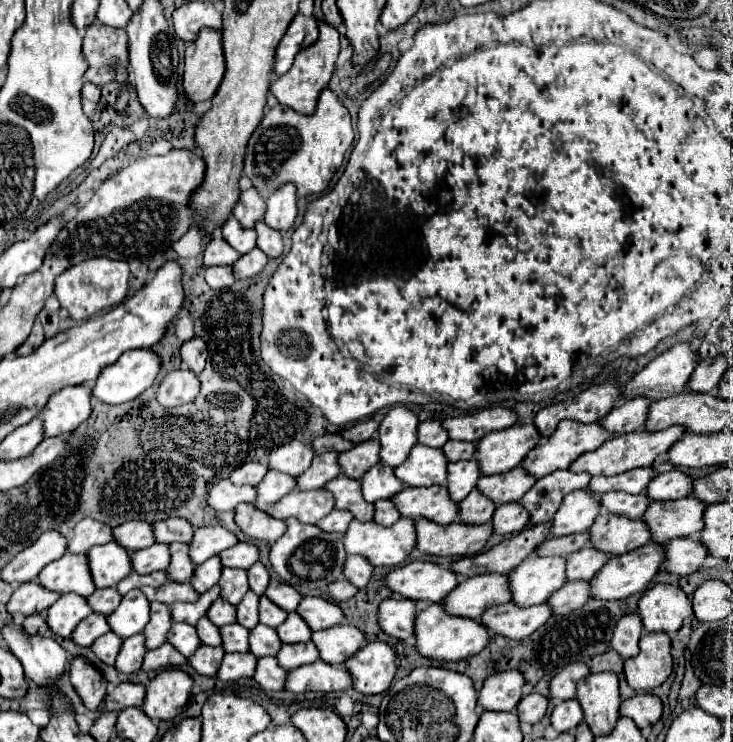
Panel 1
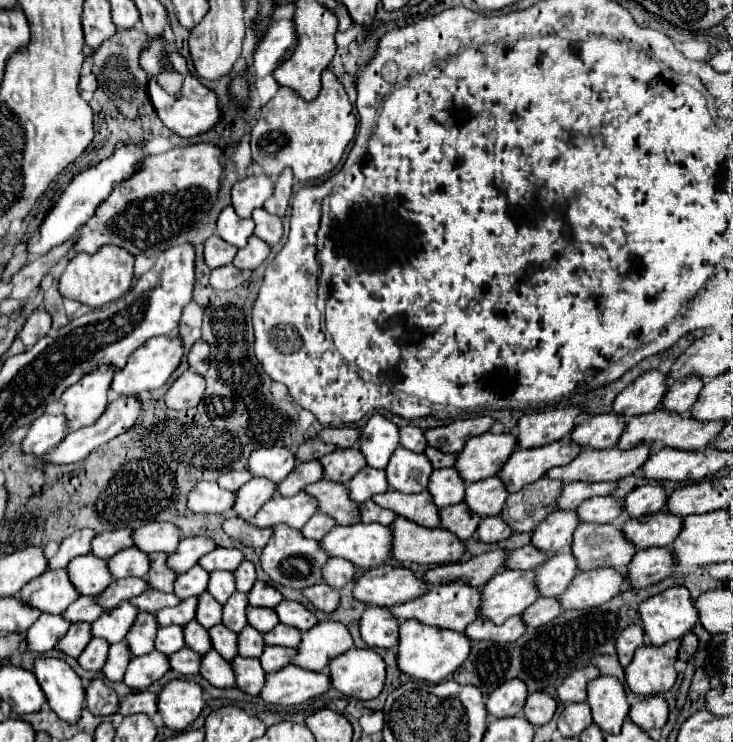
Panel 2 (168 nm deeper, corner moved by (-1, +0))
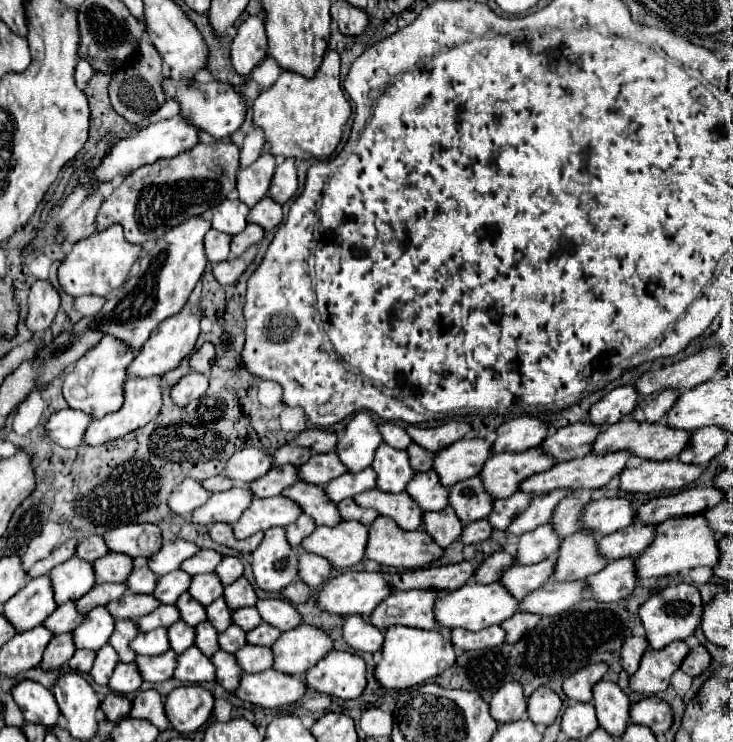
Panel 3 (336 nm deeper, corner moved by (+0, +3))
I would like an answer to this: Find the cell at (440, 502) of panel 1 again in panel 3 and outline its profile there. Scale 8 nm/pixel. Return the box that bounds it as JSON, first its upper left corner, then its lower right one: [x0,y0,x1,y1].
[354,488,424,530]

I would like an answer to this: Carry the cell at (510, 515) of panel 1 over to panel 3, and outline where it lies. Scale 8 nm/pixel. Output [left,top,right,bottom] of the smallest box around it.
[460,520,492,544]

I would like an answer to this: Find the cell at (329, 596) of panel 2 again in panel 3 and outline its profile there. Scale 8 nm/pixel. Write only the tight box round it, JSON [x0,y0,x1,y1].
[282,580,310,604]

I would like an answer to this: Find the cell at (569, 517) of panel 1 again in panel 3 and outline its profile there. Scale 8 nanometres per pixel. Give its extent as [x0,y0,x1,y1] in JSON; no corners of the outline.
[516,524,560,564]

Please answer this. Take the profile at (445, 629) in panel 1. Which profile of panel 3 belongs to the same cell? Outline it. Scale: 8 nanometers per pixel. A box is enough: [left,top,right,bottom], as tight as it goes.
[374,626,456,690]

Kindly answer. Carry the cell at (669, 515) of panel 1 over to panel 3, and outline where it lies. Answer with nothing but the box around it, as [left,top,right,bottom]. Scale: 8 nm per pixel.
[598,524,652,560]

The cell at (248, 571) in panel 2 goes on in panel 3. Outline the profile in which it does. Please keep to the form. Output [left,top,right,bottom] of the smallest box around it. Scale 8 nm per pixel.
[214,556,244,586]

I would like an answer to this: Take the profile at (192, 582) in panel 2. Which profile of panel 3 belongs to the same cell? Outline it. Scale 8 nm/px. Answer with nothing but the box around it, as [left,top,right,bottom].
[152,572,190,604]

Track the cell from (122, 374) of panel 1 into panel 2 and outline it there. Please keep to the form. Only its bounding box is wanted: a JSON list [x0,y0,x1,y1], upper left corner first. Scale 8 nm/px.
[111,337,183,395]

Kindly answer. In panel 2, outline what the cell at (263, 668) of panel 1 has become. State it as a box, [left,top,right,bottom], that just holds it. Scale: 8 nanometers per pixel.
[231,657,265,695]

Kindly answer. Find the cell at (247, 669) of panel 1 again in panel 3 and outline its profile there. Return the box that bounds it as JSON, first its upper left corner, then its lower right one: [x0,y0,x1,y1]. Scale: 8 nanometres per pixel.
[172,646,216,684]

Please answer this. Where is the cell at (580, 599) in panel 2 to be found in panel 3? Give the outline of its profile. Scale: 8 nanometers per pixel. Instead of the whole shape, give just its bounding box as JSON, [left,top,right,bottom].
[518,582,584,616]

